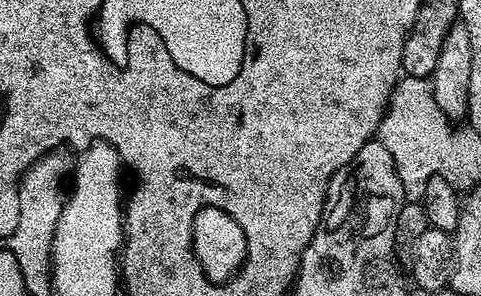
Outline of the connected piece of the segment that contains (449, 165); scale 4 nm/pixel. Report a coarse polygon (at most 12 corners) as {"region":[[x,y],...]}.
{"region":[[403,76],[377,139],[393,154],[404,197],[425,182],[457,185],[465,140],[430,79]]}

